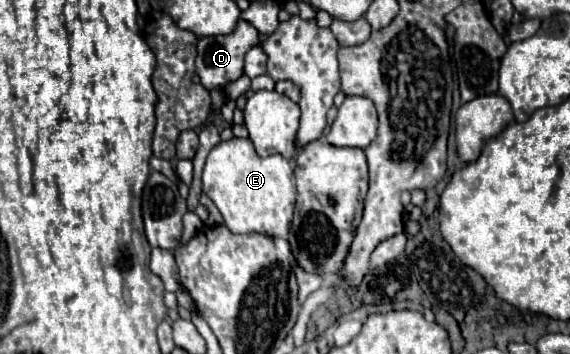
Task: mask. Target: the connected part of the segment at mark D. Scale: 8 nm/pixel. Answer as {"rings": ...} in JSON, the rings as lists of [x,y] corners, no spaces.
{"rings":[[[238,20],[234,32],[230,34],[220,34],[220,36],[206,36],[198,40],[198,56],[196,56],[196,72],[200,76],[200,82],[204,88],[222,88],[226,82],[236,80],[242,76],[242,62],[244,54],[260,44],[260,34],[258,30],[248,24],[246,20]]]}

